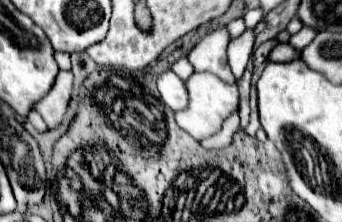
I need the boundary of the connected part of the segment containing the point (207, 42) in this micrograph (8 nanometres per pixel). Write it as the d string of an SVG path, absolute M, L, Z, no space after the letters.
M216 28L208 32L188 54L190 64L196 72L212 72L224 82L234 84L234 76L226 62L226 46L230 42L226 28Z

